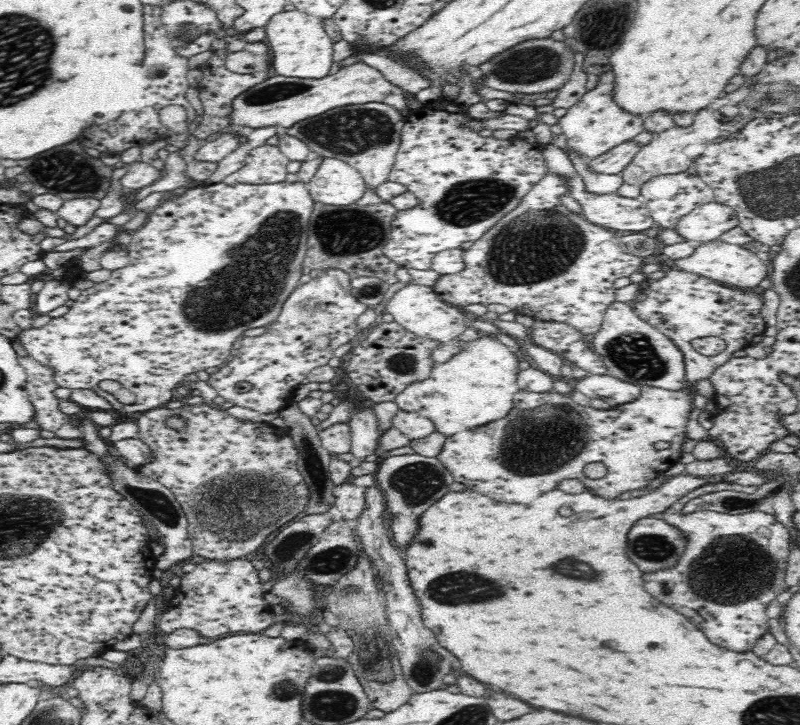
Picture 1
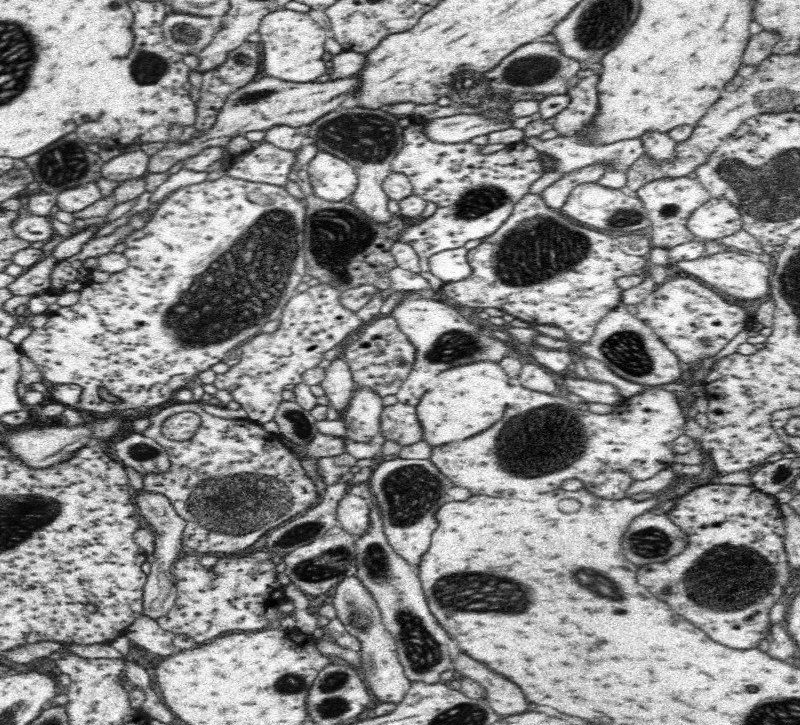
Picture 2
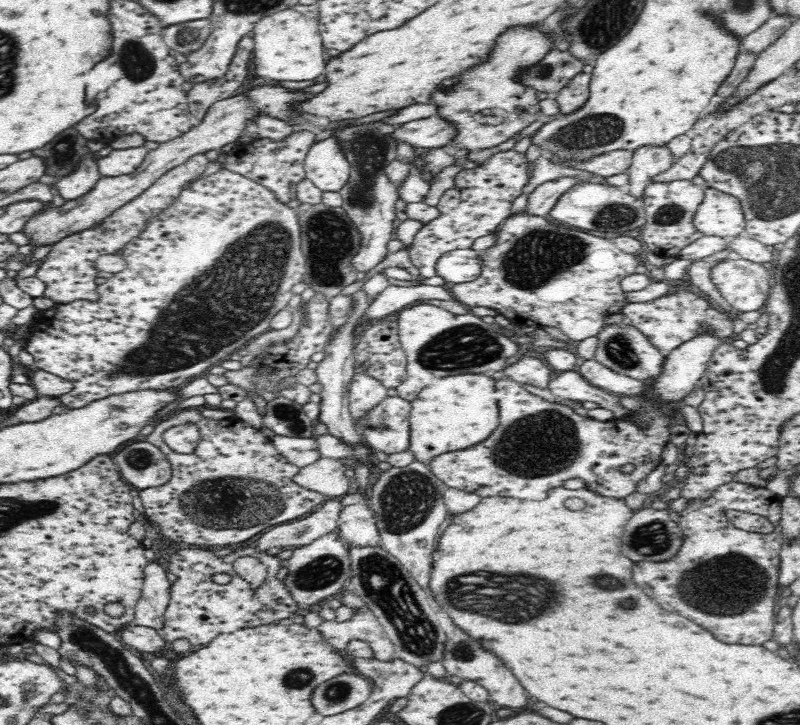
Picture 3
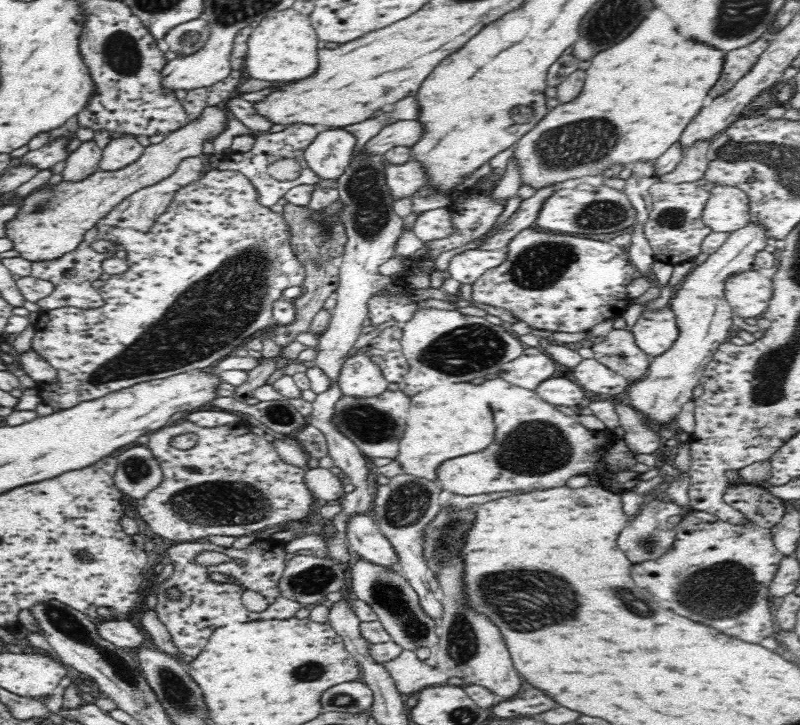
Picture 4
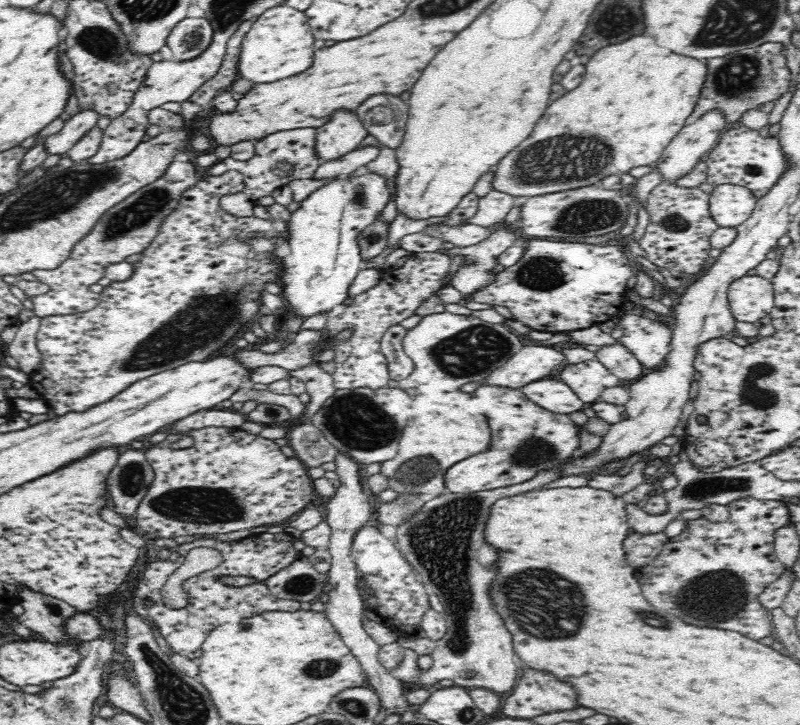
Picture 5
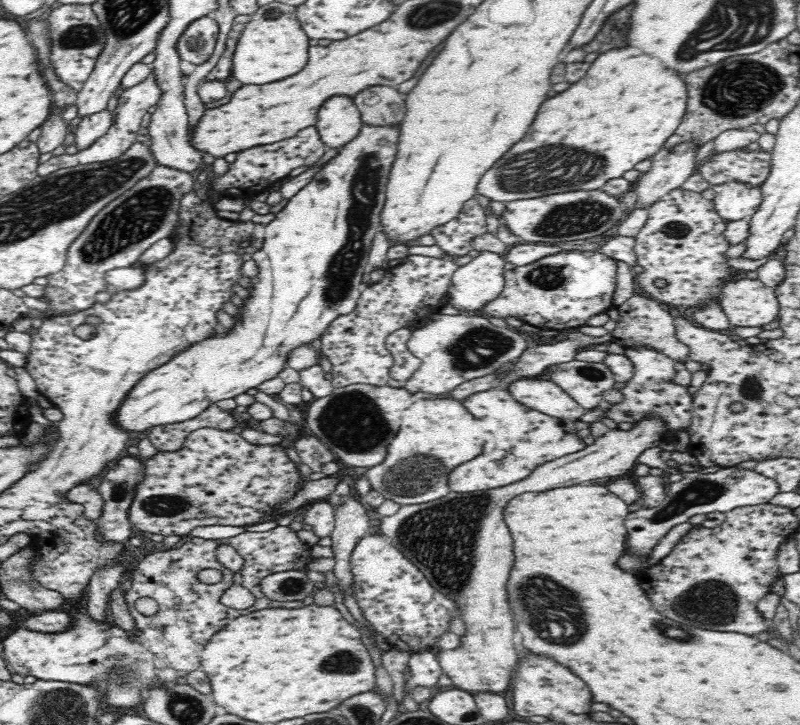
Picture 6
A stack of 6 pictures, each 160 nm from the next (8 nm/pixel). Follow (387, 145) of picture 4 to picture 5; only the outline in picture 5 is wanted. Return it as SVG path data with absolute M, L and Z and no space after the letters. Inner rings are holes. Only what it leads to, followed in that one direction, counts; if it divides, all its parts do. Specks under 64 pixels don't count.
M374 145L358 147L353 152L346 154L346 156L342 156L340 160L332 160L332 162L321 164L320 168L316 170L316 174L314 174L314 179L350 176L363 170L363 166L368 164L368 162L378 158L379 152L379 148Z

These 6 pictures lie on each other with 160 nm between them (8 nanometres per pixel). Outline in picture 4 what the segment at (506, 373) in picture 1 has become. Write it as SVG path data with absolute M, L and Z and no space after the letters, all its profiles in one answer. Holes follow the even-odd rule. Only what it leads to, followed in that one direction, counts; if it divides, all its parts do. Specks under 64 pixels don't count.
M447 382L411 397L404 436L395 458L403 472L426 480L437 480L436 470L444 460L484 450L494 440L494 418L482 400L482 386L472 382Z

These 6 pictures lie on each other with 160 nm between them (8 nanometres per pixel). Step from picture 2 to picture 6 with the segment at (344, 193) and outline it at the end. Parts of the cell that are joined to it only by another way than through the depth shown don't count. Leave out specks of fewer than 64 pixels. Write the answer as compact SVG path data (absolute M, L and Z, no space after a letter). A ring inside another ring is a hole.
M346 96L326 100L318 112L315 127L328 149L340 149L353 141L362 128L362 115L358 107Z

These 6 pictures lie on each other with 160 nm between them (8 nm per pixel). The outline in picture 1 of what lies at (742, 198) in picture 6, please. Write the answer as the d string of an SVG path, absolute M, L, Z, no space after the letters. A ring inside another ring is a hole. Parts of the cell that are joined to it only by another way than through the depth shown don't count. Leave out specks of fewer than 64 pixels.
M712 201L699 206L677 222L678 236L695 245L717 240L727 230L739 226L733 208Z

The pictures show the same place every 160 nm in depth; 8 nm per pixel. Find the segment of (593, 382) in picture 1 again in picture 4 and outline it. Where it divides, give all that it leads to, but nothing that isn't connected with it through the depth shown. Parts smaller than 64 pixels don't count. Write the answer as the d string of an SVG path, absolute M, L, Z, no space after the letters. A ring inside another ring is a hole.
M548 378L538 386L536 392L542 400L556 406L576 406L584 398L584 390L568 378ZM615 403L614 409L619 418L619 428L625 433L625 443L633 453L654 454L664 447L664 439L650 428L641 413L622 403Z

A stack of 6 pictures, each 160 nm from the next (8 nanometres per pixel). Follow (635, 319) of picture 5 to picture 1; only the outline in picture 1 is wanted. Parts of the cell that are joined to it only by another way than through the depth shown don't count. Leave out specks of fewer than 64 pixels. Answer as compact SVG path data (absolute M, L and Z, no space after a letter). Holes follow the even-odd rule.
M669 267L665 270L664 277L655 281L648 280L643 284L643 289L648 296L644 300L631 303L634 312L644 322L651 324L668 338L672 338L674 344L683 352L685 360L685 382L689 387L701 380L709 379L716 368L722 366L722 364L728 362L733 357L732 354L734 352L745 349L752 343L754 336L763 335L767 328L767 324L761 315L764 301L755 290L750 291L748 289L728 287L711 278ZM704 336L718 336L718 338L722 338L722 340L726 341L726 349L716 356L705 356L704 354L698 353L691 347L690 342L694 338L704 338Z

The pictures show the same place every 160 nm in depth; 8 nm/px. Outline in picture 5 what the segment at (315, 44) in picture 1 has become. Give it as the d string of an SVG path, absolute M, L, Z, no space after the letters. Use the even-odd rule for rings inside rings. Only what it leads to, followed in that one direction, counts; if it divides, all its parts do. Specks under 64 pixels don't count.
M280 5L267 10L253 20L254 34L250 29L242 42L238 72L242 78L252 82L274 82L294 74L300 74L312 66L314 58L314 35L305 12L288 5Z

